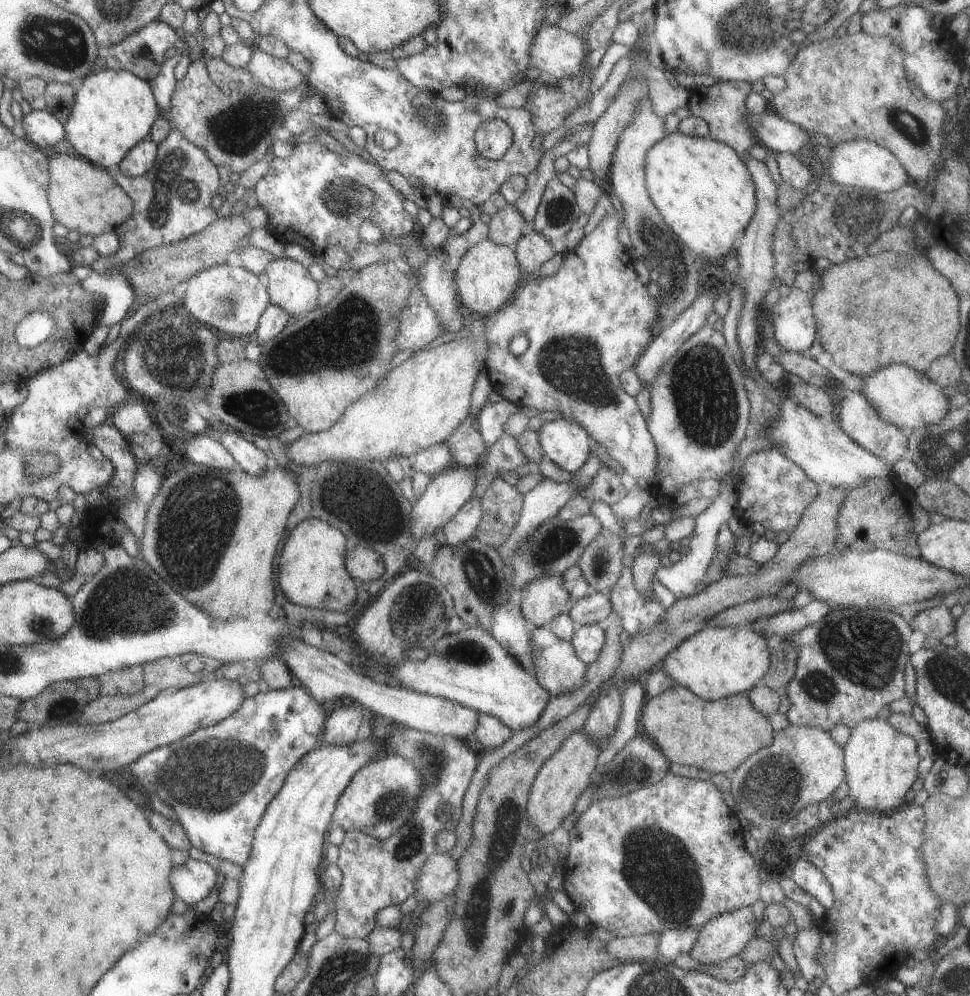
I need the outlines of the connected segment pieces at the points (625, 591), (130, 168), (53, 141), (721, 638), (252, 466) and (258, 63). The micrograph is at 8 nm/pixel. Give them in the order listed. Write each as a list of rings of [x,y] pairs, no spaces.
[[[630,567],[622,569],[620,578],[608,591],[612,611],[621,618],[621,625],[631,636],[653,627],[664,615],[665,608],[656,599],[649,600],[640,594],[633,583]]]
[[[146,138],[140,141],[119,162],[118,168],[123,175],[139,177],[154,166],[159,145]]]
[[[32,109],[21,120],[26,131],[26,140],[40,148],[52,150],[60,140],[66,138],[67,132],[55,114],[44,109]]]
[[[749,625],[706,626],[671,650],[663,658],[661,669],[676,685],[685,686],[697,697],[707,701],[719,701],[735,694],[748,693],[752,706],[770,716],[779,709],[782,692],[760,684],[770,664],[766,639],[764,635],[754,632]]]
[[[225,432],[220,435],[219,441],[232,454],[238,468],[249,475],[258,476],[264,474],[272,465],[272,461],[266,456],[264,451],[244,439],[241,433]]]
[[[256,47],[247,64],[251,81],[274,90],[289,91],[305,84],[305,76],[288,59],[273,57]]]

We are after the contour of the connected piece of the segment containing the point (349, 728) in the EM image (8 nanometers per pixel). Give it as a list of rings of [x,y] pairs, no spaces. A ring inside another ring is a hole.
[[[345,701],[343,706],[325,718],[320,742],[330,746],[350,745],[356,740],[364,714],[362,706]]]

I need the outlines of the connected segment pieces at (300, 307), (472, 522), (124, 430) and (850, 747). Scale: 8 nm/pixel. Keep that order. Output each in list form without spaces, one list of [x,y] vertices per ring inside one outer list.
[[[288,257],[274,258],[262,277],[272,305],[278,305],[293,316],[318,308],[319,282],[301,263]]]
[[[480,499],[468,500],[466,504],[443,526],[442,532],[450,546],[462,545],[475,536],[483,517]]]
[[[126,402],[118,405],[118,410],[112,416],[114,426],[125,436],[135,433],[145,433],[153,425],[142,402]]]
[[[876,717],[853,726],[843,748],[843,763],[849,795],[856,807],[876,813],[892,813],[906,804],[912,794],[912,784],[918,776],[920,760],[917,742],[896,730],[887,720]]]

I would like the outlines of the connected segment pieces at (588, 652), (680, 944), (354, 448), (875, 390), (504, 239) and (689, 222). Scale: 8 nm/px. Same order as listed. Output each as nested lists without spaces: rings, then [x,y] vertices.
[[[598,624],[584,625],[577,628],[570,642],[577,658],[587,665],[591,665],[603,649],[605,631]]]
[[[698,927],[665,930],[657,944],[659,961],[672,961],[676,955],[689,953],[698,935]]]
[[[464,314],[465,326],[471,332],[469,339],[459,337],[431,350],[419,351],[412,358],[394,367],[380,381],[380,386],[366,393],[354,404],[351,404],[344,414],[328,430],[315,433],[304,433],[299,439],[286,446],[286,456],[292,464],[316,466],[324,460],[328,462],[352,462],[352,460],[380,461],[390,457],[408,457],[429,446],[444,443],[456,430],[456,427],[469,415],[471,396],[478,374],[484,366],[488,350],[485,339],[484,316]]]
[[[889,365],[888,368],[880,368],[876,374],[862,376],[863,387],[860,392],[875,406],[879,415],[890,424],[901,429],[912,430],[926,425],[941,423],[952,409],[950,398],[946,396],[942,387],[932,382],[920,371],[906,365]]]
[[[514,204],[506,205],[491,216],[489,239],[497,245],[513,247],[523,235],[524,219]]]
[[[668,133],[646,153],[645,183],[664,222],[694,255],[718,260],[736,247],[756,212],[755,184],[740,155],[708,137]]]

